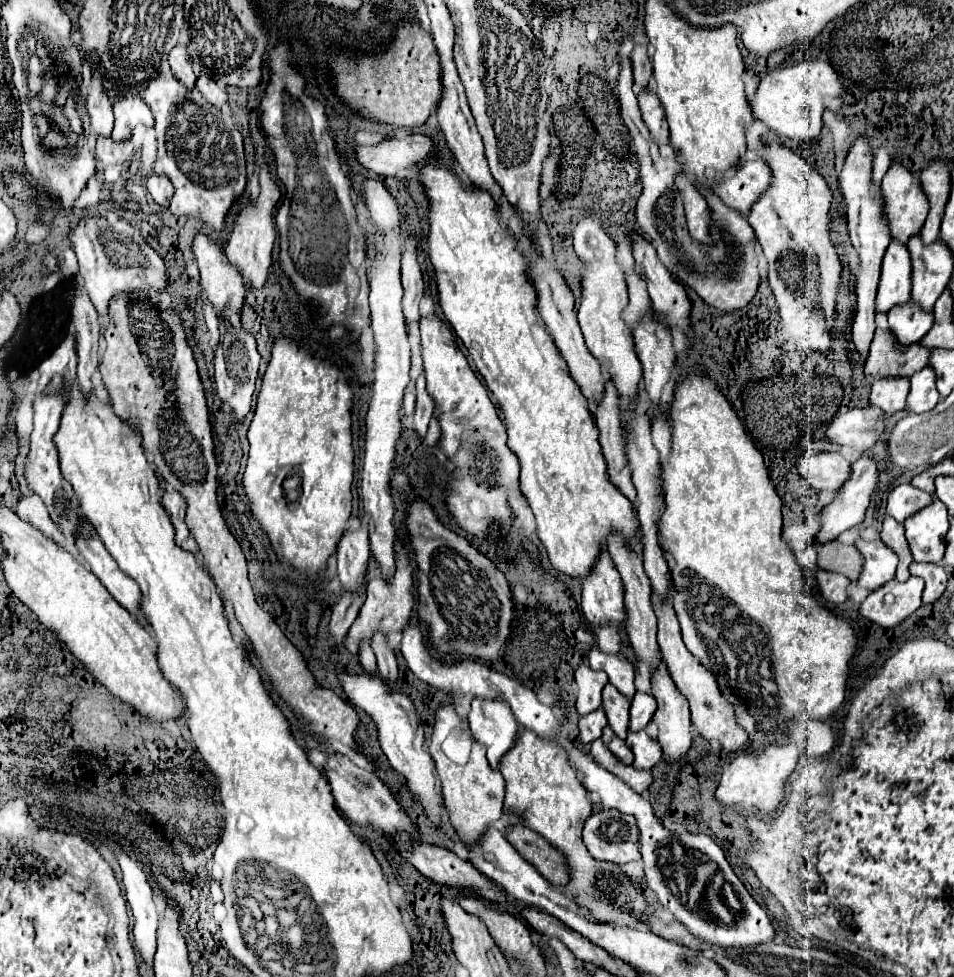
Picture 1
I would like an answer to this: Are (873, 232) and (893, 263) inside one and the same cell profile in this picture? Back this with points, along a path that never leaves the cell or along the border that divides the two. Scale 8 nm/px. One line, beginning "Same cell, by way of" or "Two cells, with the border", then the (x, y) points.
Two cells, with the border (877, 312), (876, 298), (880, 281), (881, 263), (884, 254), (886, 253), (887, 245), (890, 244), (890, 240), (892, 238)

